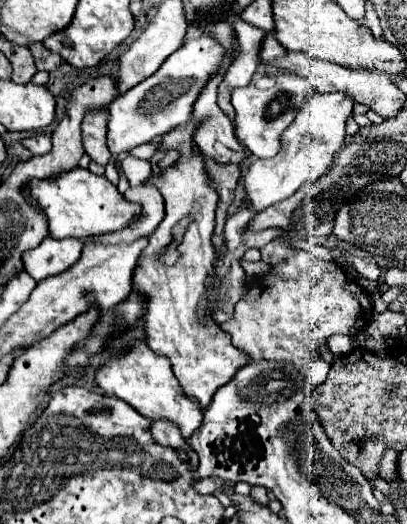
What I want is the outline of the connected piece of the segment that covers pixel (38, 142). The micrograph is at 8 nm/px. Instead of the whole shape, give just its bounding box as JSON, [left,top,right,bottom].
[21,133,51,155]

